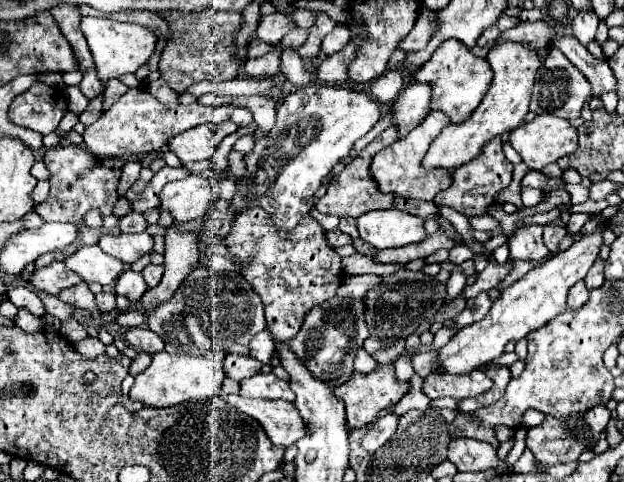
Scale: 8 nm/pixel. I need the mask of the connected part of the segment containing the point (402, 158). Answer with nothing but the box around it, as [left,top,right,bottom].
[372,111,452,201]

